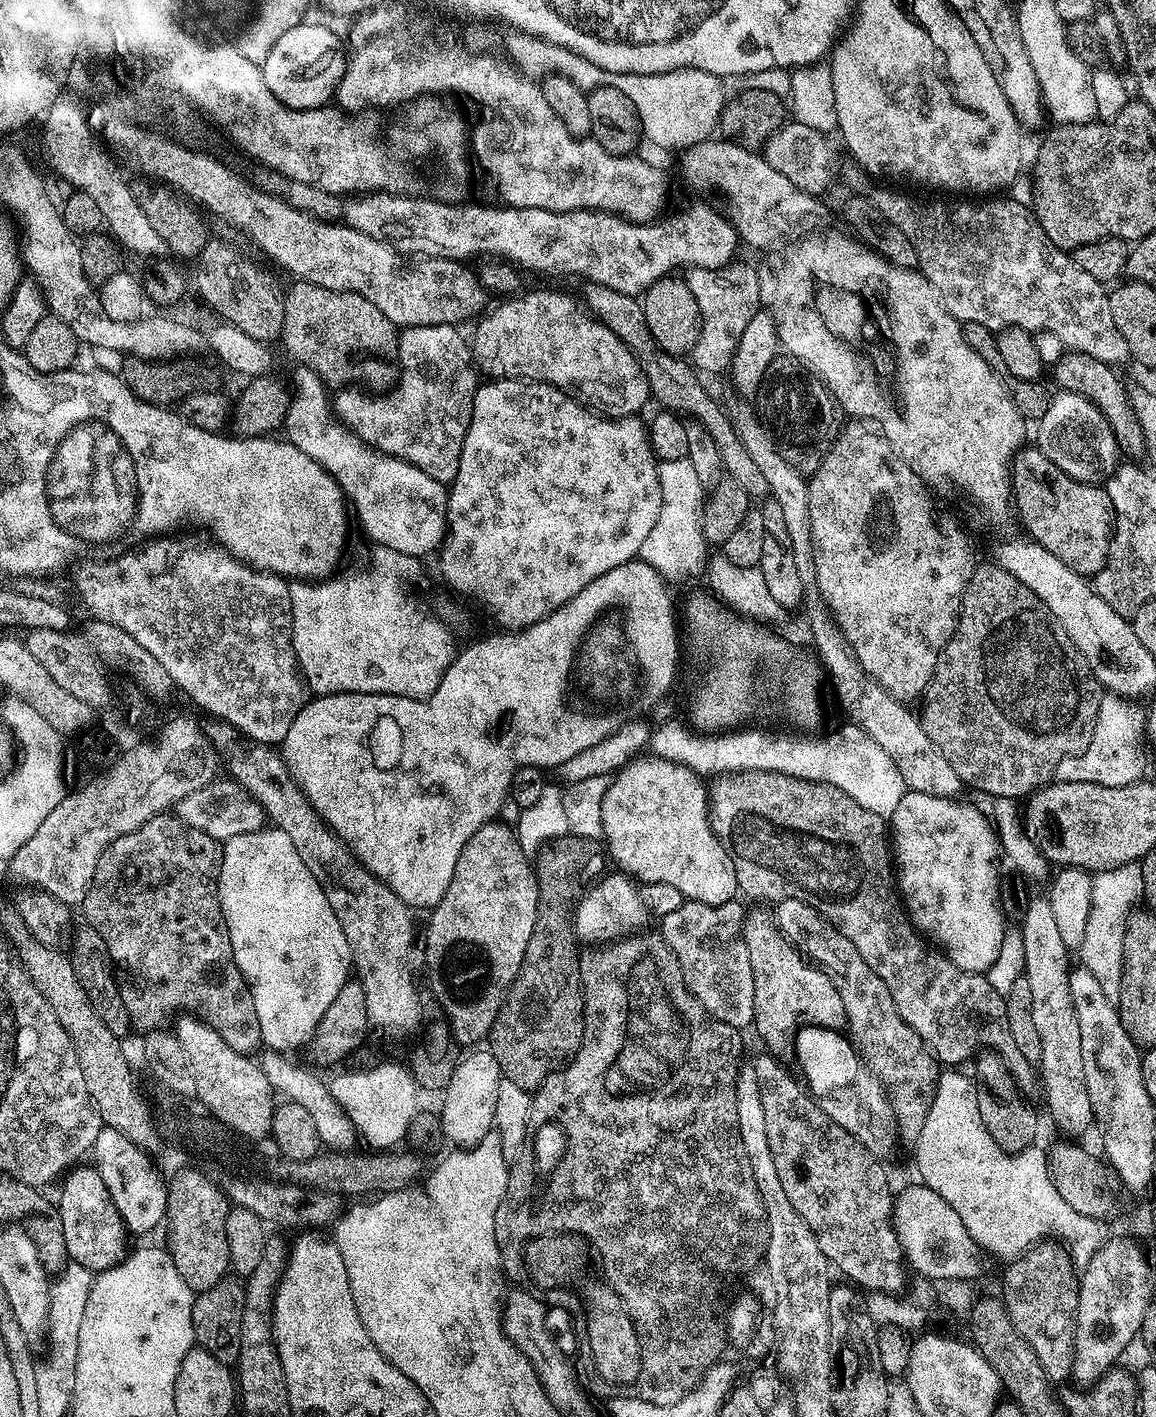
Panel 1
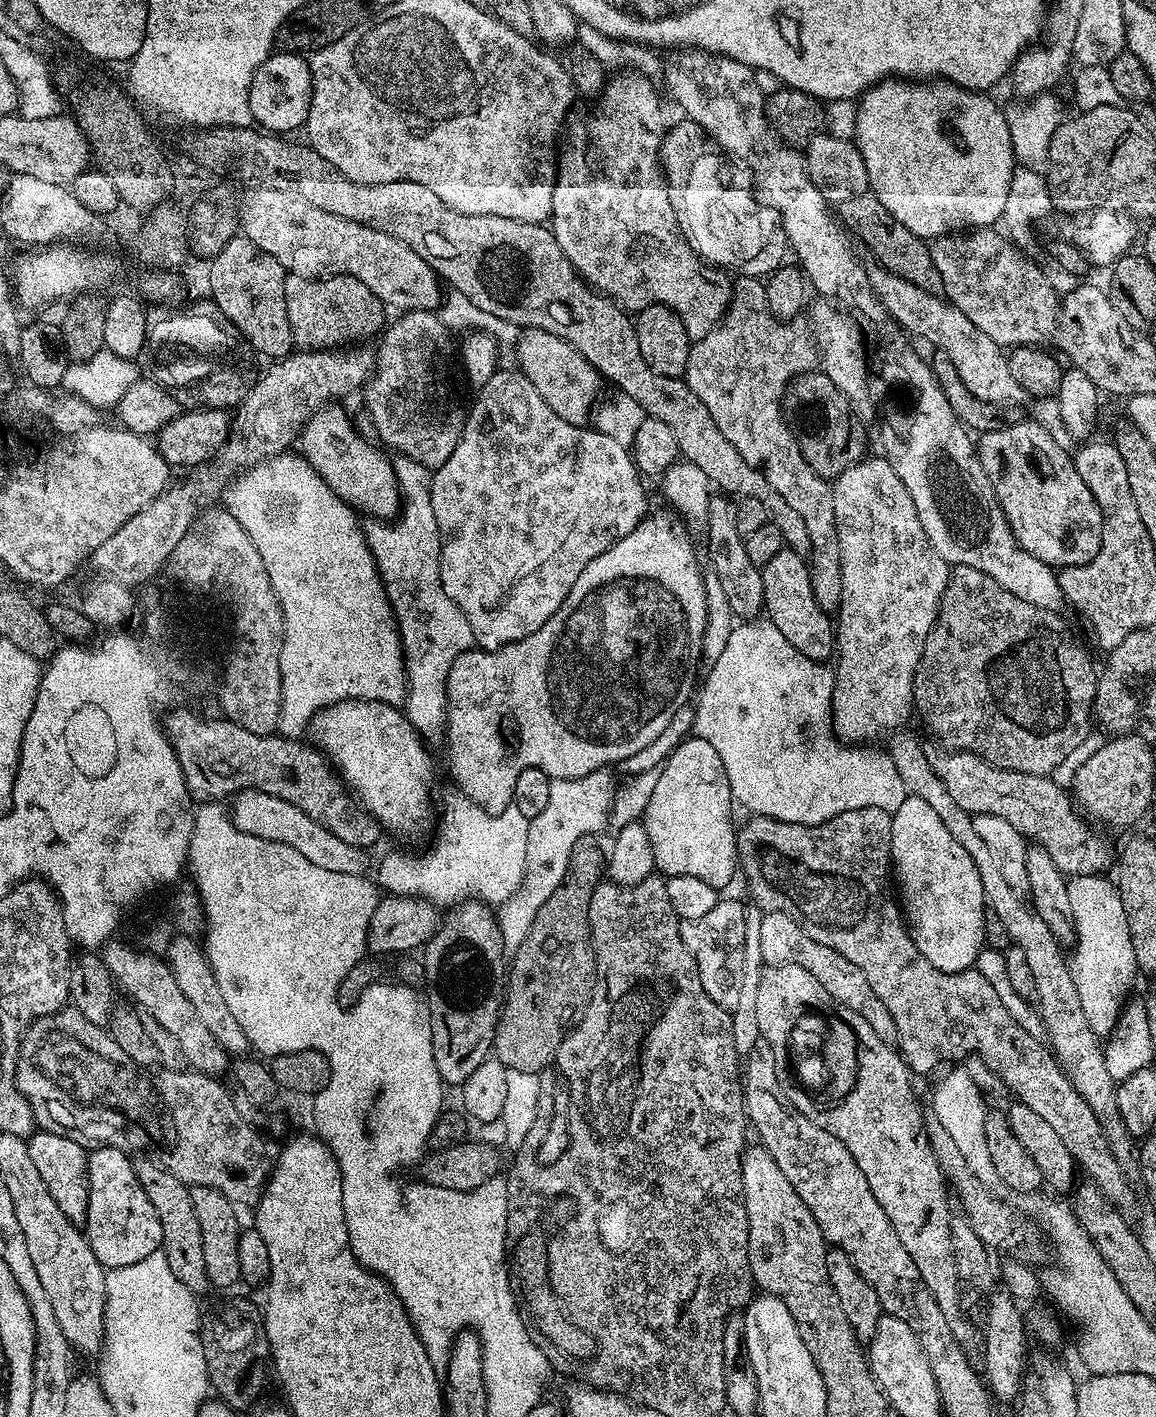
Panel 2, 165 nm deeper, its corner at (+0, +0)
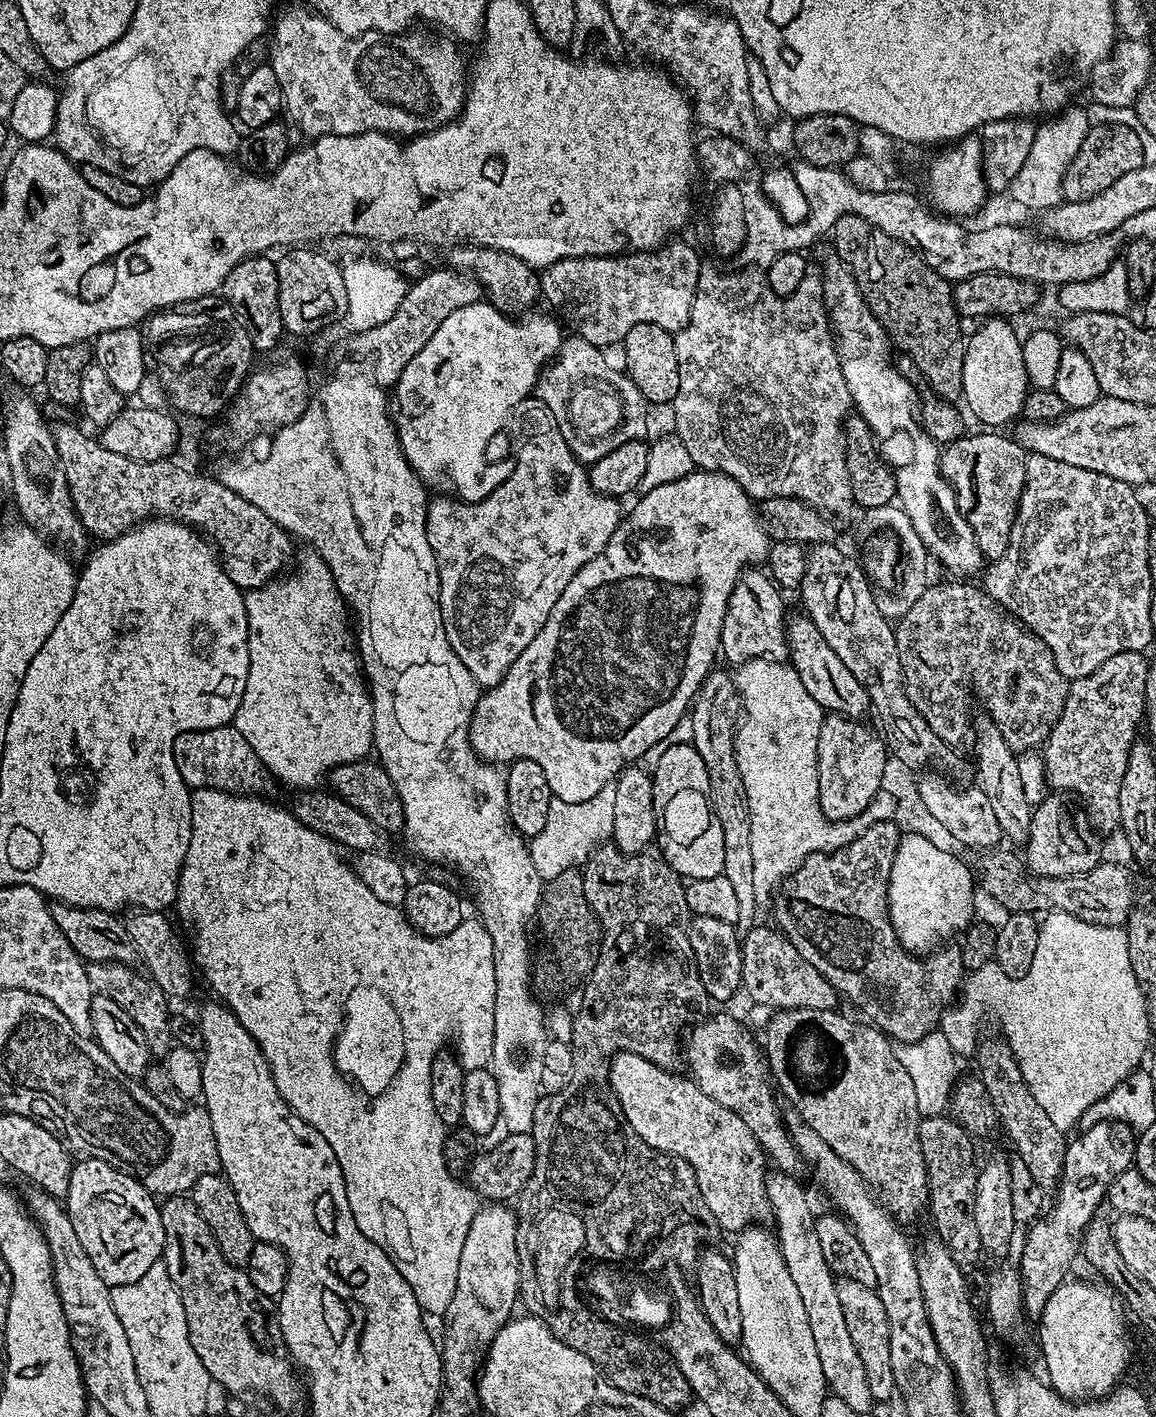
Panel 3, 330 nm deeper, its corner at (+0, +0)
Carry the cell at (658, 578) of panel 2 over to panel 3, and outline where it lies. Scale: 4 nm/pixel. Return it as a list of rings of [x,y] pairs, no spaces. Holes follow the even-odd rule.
[[[693,470],[677,481],[655,487],[637,500],[637,504],[629,512],[627,509],[608,545],[593,560],[586,562],[586,566],[582,566],[582,570],[578,570],[574,578],[570,578],[570,586],[566,586],[566,590],[562,590],[562,598],[554,602],[554,610],[550,610],[546,626],[542,626],[534,642],[530,642],[530,646],[526,646],[526,650],[518,654],[510,670],[506,670],[502,682],[481,691],[480,701],[474,706],[474,714],[468,727],[472,748],[481,760],[497,766],[507,766],[513,760],[538,762],[538,766],[542,766],[546,773],[546,782],[550,782],[553,797],[562,799],[563,802],[586,802],[588,798],[593,798],[607,783],[615,781],[626,766],[635,765],[644,757],[650,746],[671,737],[674,726],[685,719],[700,683],[713,671],[715,664],[712,663],[716,656],[718,660],[722,618],[726,614],[731,591],[739,583],[746,566],[763,565],[768,558],[770,541],[764,532],[764,525],[760,523],[753,497],[725,472]]]

